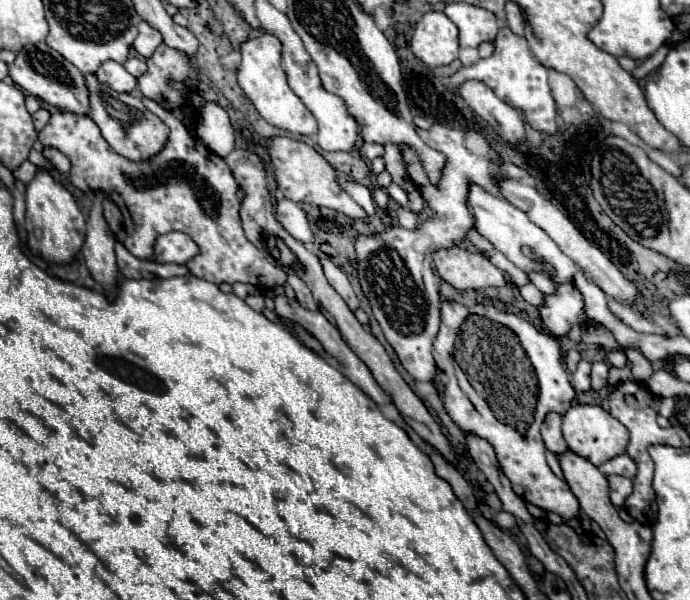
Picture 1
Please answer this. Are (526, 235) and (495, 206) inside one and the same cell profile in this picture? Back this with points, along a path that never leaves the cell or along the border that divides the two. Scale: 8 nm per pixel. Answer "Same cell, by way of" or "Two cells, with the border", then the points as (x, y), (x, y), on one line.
Same cell, by way of (512, 222)

